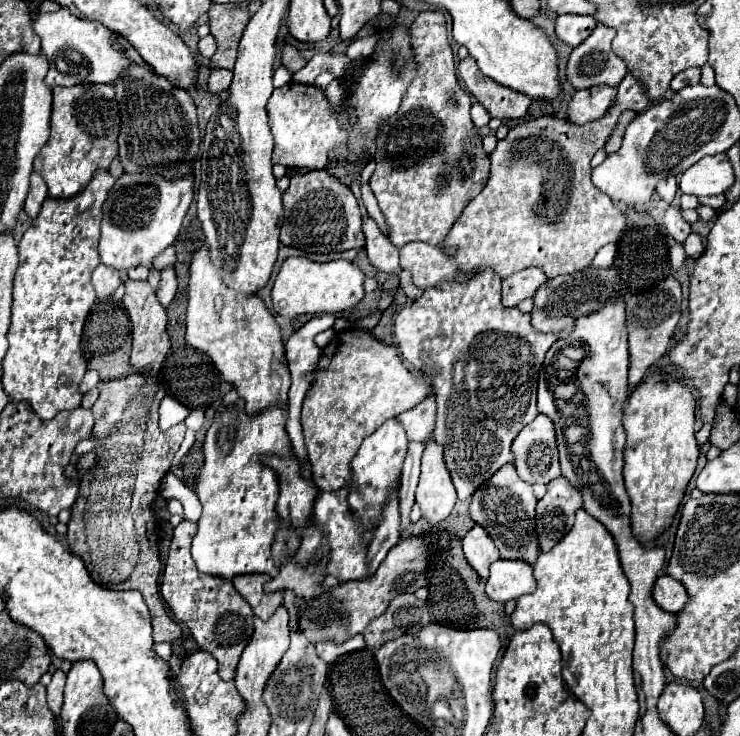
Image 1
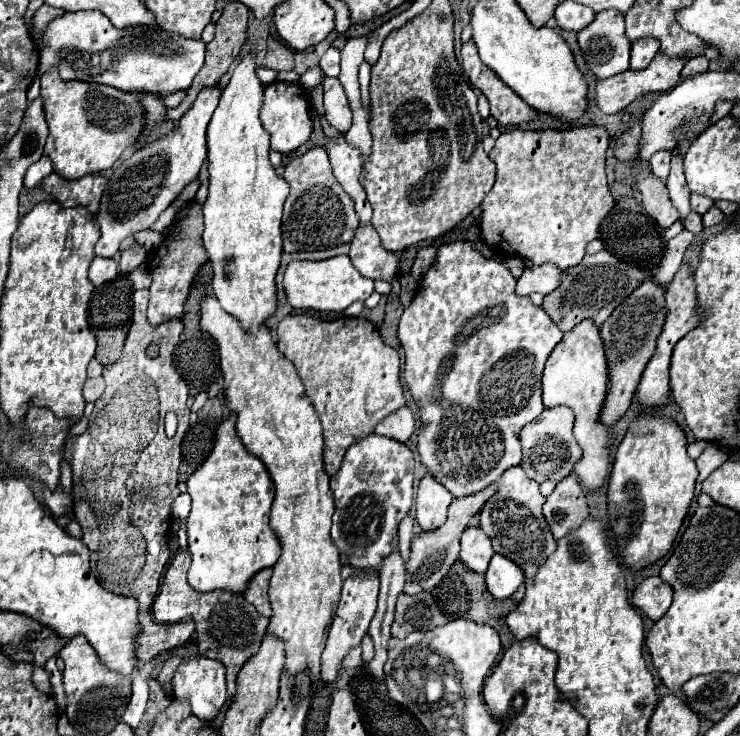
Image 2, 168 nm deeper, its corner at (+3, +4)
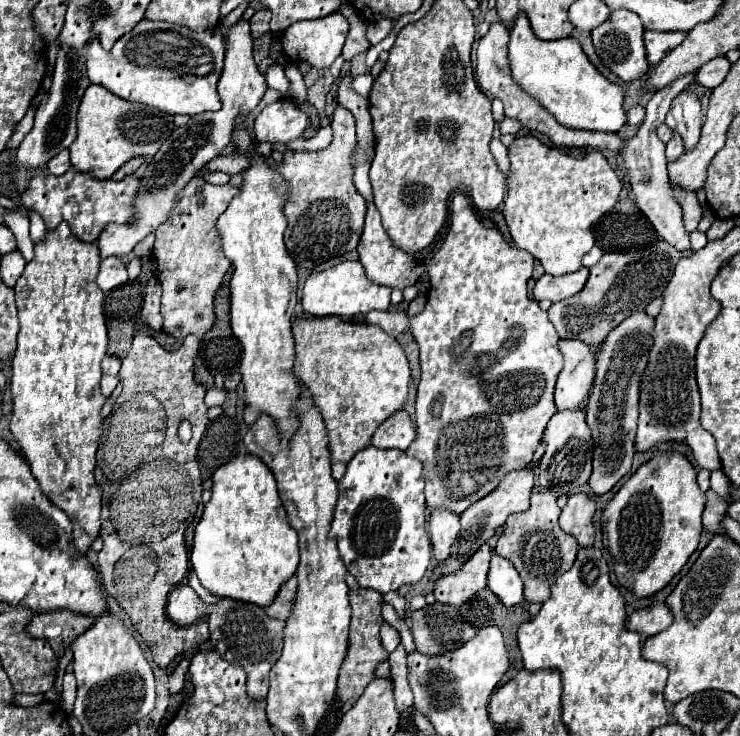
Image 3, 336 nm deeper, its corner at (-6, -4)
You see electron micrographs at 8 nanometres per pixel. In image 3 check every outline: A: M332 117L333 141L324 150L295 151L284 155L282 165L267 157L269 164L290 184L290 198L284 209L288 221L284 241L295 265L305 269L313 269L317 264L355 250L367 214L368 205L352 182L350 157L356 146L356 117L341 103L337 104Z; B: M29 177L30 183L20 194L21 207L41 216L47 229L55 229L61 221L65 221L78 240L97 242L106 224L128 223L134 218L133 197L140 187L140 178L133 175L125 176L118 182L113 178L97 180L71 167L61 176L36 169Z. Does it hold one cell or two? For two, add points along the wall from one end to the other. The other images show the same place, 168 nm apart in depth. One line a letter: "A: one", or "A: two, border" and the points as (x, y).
A: one
B: one

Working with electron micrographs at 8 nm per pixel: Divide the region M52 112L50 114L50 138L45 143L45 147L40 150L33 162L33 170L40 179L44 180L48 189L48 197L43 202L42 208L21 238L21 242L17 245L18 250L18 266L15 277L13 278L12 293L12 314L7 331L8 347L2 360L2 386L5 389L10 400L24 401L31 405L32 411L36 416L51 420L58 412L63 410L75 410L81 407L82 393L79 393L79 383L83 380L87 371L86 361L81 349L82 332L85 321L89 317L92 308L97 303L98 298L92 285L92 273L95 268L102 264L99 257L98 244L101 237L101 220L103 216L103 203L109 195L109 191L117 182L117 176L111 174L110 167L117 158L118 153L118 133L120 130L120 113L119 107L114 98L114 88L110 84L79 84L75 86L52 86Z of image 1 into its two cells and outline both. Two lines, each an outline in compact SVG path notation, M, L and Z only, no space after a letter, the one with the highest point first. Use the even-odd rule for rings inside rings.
M110 84L52 86L50 138L33 162L33 170L44 180L48 197L73 198L91 182L98 168L110 168L118 153L119 107Z
M98 168L97 171L94 172L91 182L87 184L82 192L78 192L73 198L63 199L47 197L43 202L38 216L31 223L29 229L24 232L21 242L17 245L18 266L15 277L13 278L12 314L6 336L8 339L8 347L2 360L2 386L5 389L6 394L9 395L10 400L29 403L32 411L35 412L35 415L44 418L45 420L51 420L58 412L63 410L75 410L75 408L81 407L82 393L79 393L78 390L79 383L83 380L84 374L88 369L81 349L82 332L85 321L87 320L87 317L89 317L89 313L91 313L92 308L98 301L92 285L92 273L99 264L102 264L99 257L98 244L101 237L103 203L105 203L109 191L111 191L111 188L113 188L117 179L115 174L111 174L109 168Z

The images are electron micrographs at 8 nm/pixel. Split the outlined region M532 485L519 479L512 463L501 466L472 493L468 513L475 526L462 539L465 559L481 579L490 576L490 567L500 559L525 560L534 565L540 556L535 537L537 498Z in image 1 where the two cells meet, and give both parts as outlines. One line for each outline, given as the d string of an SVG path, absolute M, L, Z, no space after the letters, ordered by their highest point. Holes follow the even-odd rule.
M512 463L501 466L495 474L488 477L472 493L468 513L470 519L483 526L495 547L499 549L500 559L525 560L534 565L540 556L535 537L535 516L537 498L532 485L519 479Z
M475 524L462 539L462 551L465 559L481 579L490 576L490 567L493 562L500 560L499 549L483 526Z

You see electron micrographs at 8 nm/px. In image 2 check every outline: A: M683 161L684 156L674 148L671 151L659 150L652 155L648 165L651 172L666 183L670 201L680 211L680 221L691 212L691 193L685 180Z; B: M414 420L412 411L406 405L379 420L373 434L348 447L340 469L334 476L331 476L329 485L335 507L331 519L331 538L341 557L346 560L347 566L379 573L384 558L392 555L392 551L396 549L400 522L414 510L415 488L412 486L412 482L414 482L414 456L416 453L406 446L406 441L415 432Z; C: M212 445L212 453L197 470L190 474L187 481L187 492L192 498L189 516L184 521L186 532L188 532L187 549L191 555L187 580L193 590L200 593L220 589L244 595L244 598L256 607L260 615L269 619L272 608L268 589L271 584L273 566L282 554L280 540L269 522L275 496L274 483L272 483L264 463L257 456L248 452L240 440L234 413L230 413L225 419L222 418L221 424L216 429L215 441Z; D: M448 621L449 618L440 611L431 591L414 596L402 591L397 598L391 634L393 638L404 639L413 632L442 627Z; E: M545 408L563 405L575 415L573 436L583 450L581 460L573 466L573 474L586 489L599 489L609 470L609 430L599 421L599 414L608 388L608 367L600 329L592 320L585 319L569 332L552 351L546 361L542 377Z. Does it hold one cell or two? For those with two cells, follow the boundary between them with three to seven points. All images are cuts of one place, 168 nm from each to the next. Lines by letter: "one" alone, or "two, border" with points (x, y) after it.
A: two, border (671, 151), (669, 167), (666, 182)
B: two, border (373, 433), (386, 435), (405, 443)
C: two, border (272, 567), (260, 570), (247, 584), (243, 594)
D: one
E: one

